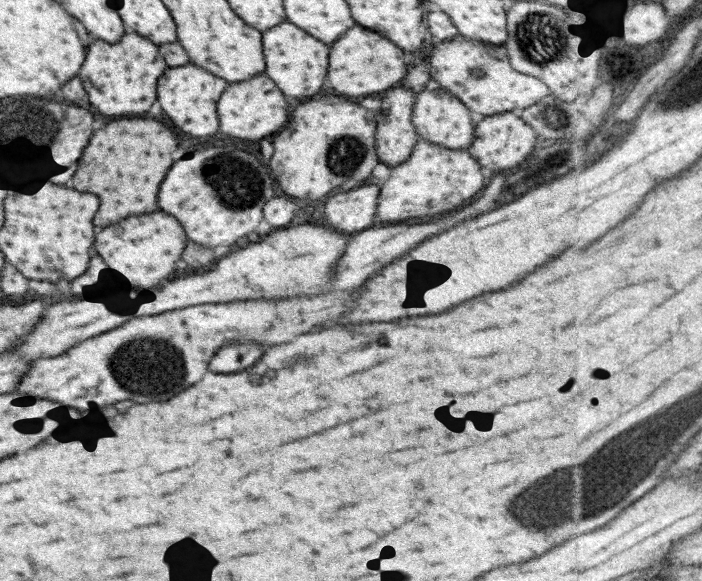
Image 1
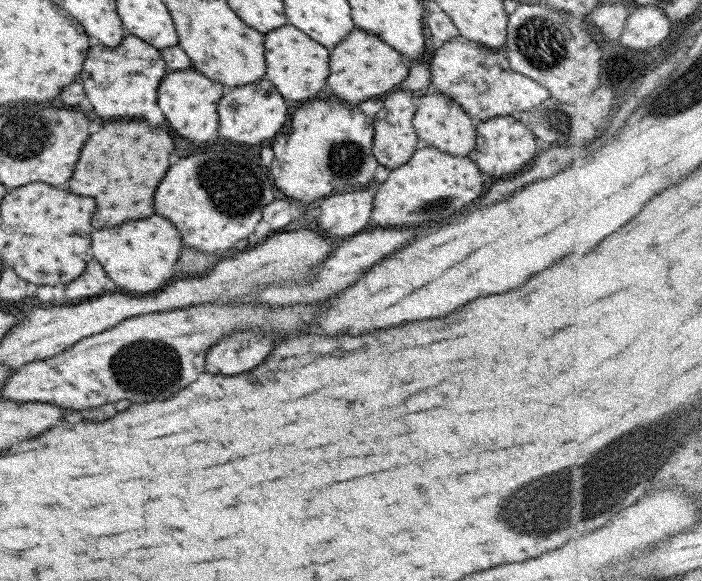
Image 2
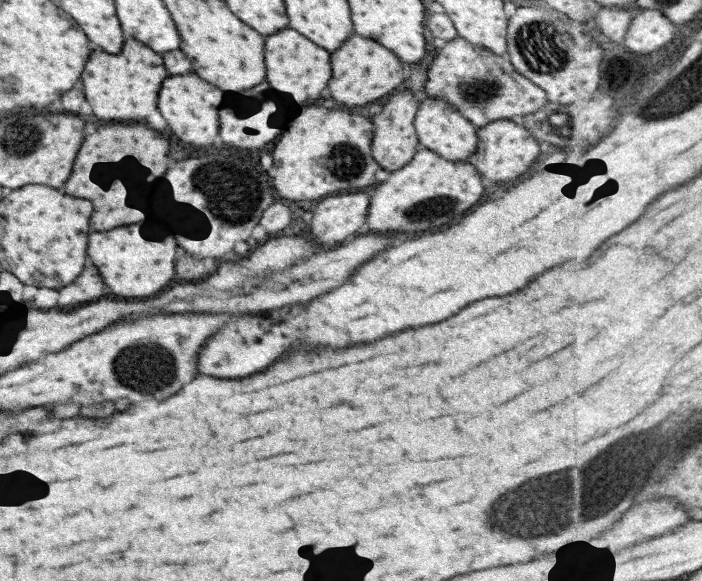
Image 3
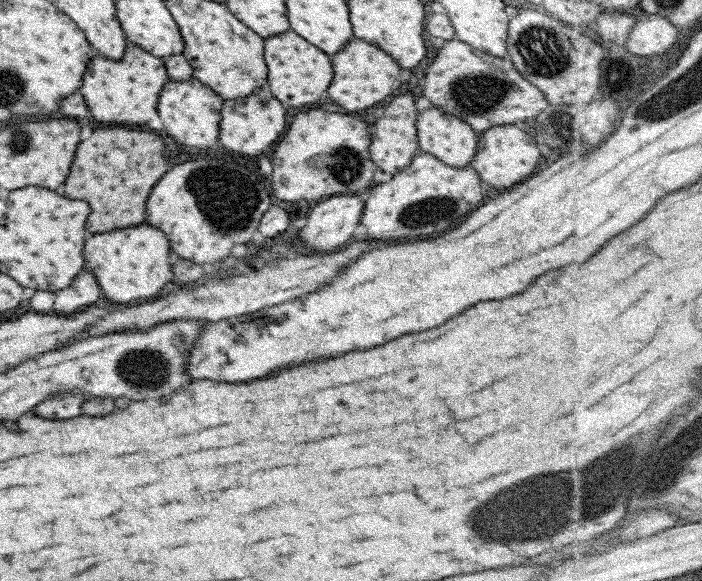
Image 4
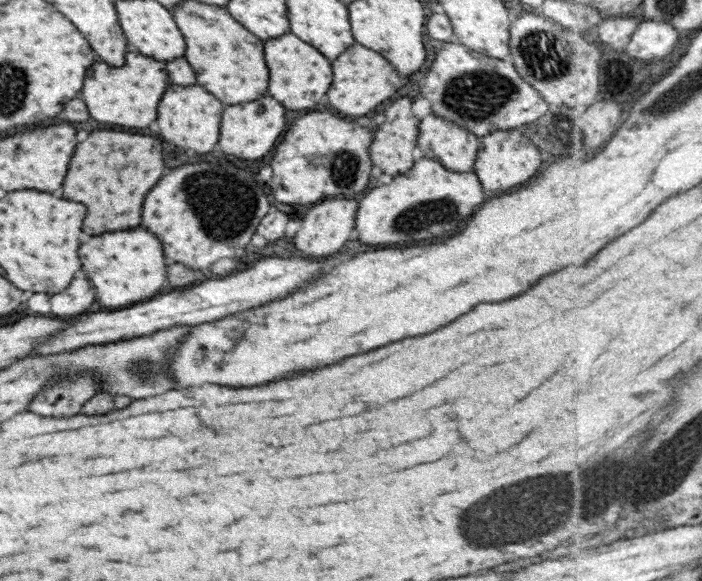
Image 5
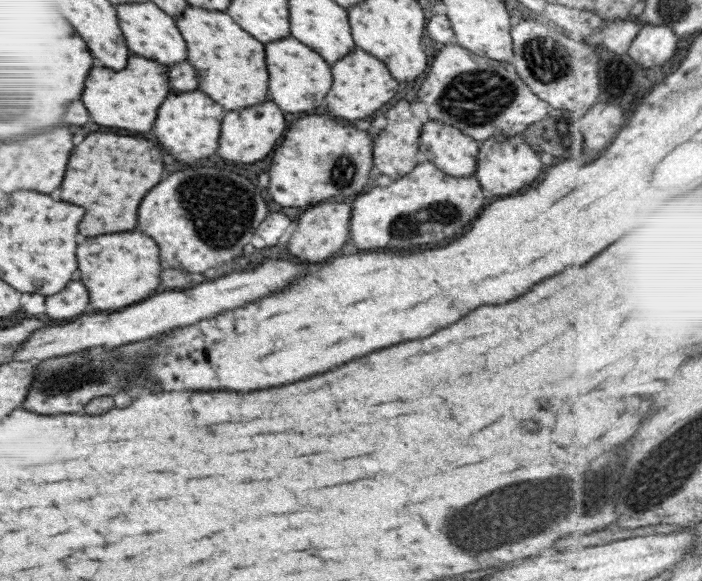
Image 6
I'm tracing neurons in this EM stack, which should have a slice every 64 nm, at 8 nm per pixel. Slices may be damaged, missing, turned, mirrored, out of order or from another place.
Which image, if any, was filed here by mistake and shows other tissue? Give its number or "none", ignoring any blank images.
none

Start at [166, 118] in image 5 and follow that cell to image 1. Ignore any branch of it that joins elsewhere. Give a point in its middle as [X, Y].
[189, 95]

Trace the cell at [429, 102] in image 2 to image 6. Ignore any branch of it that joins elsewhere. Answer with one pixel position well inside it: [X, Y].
[443, 146]

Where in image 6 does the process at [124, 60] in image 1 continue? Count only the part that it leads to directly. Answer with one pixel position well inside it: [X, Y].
[128, 100]

